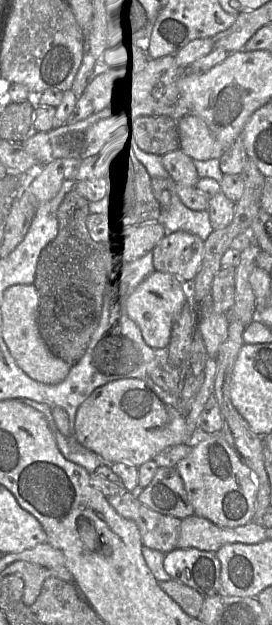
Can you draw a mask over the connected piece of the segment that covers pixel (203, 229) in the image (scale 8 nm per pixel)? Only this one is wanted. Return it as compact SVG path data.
M174 191L171 192L170 206L163 210L161 222L168 232L189 232L203 241L206 241L214 231L209 212L189 209L182 204Z

